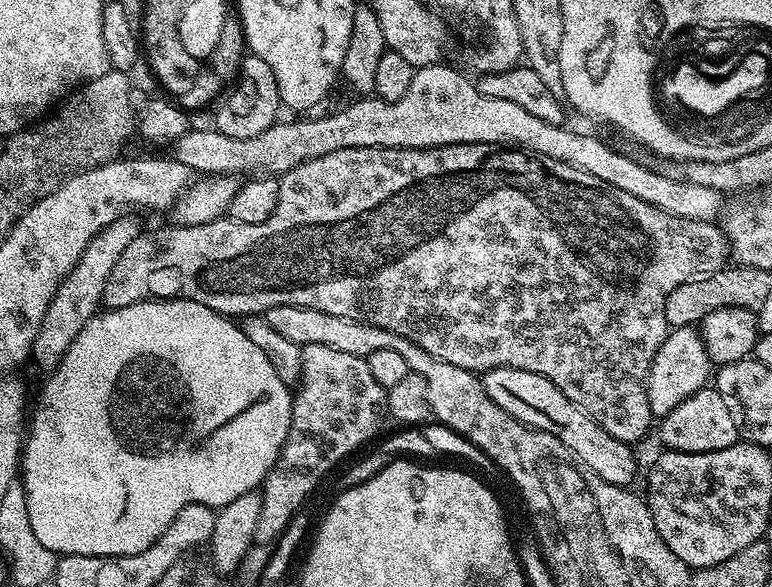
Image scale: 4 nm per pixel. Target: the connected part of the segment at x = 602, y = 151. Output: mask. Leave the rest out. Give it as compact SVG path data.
M447 62L417 68L410 87L398 102L356 98L349 108L340 108L329 116L316 116L313 120L304 119L308 118L296 118L293 124L274 123L254 138L230 138L212 126L193 127L171 145L170 152L193 173L234 178L238 172L283 174L310 158L343 148L441 148L447 144L515 146L529 154L549 156L578 166L578 170L586 170L586 174L594 174L594 178L602 178L602 182L626 190L626 194L634 194L634 198L642 198L642 202L650 202L650 206L666 214L715 221L726 208L725 193L675 180L662 170L655 172L596 136L583 136L564 124L542 122L542 118L522 110L515 102L490 98Z

